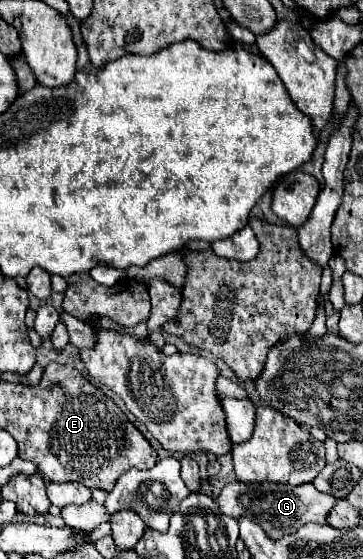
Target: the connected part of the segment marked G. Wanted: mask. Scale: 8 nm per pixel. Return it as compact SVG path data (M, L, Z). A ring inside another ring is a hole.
M228 483L222 493L218 495L216 503L220 505L220 511L238 519L240 515L250 517L256 521L270 539L282 539L284 535L296 533L298 527L308 523L326 525L326 517L330 509L338 503L336 497L330 497L328 493L322 493L314 489L312 483L306 485L282 485L282 483Z

